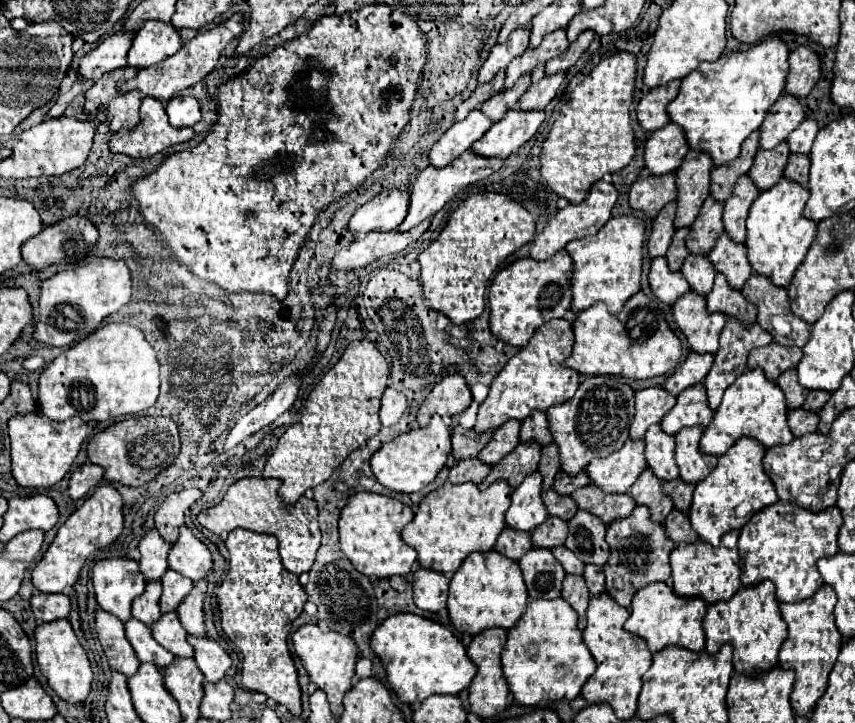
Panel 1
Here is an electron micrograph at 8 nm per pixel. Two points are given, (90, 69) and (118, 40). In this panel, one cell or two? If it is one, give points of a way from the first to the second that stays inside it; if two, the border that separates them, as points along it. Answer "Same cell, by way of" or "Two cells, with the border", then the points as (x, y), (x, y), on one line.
Same cell, by way of (94, 61)

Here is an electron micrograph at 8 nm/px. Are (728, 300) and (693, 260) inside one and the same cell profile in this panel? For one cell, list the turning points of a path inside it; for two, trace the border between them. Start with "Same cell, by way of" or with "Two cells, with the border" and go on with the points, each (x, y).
Two cells, with the border (706, 297), (710, 294), (710, 291), (712, 290), (714, 284), (715, 276), (718, 273)

